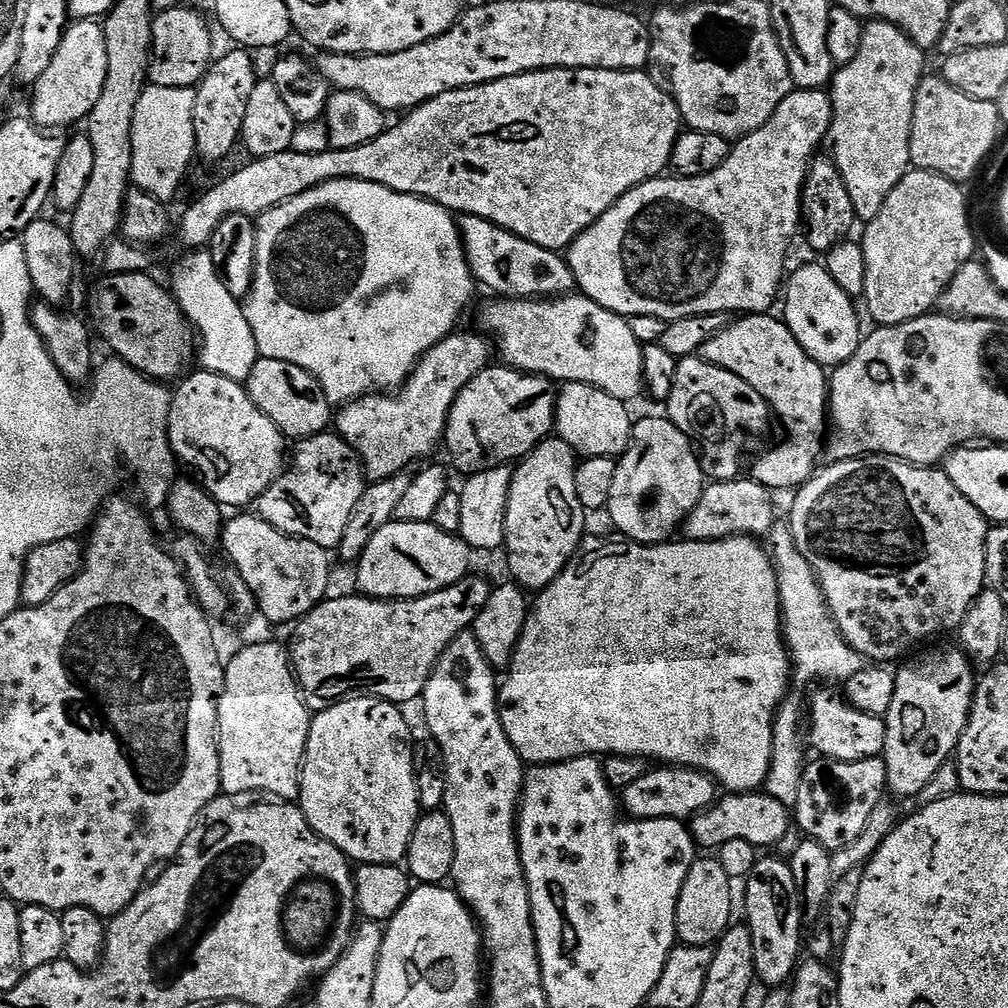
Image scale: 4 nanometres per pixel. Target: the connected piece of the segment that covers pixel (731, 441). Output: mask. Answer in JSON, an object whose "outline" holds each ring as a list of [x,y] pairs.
{"outline":[[[699,354],[681,356],[677,359],[674,386],[670,386],[666,407],[668,407],[667,419],[671,420],[674,426],[678,426],[682,434],[686,434],[686,438],[700,457],[700,468],[705,477],[713,481],[737,479],[743,473],[740,471],[744,468],[744,459],[752,455],[755,457],[761,451],[759,448],[763,446],[764,439],[768,436],[768,427],[771,426],[772,420],[774,424],[774,413],[768,407],[766,398],[762,398],[762,394],[758,394],[758,390],[754,390],[750,382],[742,382],[738,374],[730,374],[730,370],[722,366],[706,362]]]}

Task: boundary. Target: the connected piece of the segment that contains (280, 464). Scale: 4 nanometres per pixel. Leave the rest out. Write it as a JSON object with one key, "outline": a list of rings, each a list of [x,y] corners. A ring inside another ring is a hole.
{"outline":[[[196,370],[193,376],[187,376],[174,388],[172,405],[168,411],[168,441],[172,443],[172,451],[183,467],[185,464],[186,467],[192,468],[191,475],[205,492],[214,497],[217,504],[225,509],[247,509],[244,507],[247,504],[248,507],[255,505],[260,495],[285,471],[286,437],[278,430],[278,426],[274,426],[274,422],[270,422],[270,418],[266,418],[262,410],[258,410],[258,406],[254,406],[247,387],[241,381],[222,378],[218,374],[203,370]]]}

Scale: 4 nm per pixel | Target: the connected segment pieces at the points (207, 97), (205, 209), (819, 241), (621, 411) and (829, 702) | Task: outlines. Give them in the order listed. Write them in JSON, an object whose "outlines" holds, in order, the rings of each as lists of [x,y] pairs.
{"outlines":[[[[239,46],[225,56],[217,55],[208,65],[208,73],[200,79],[194,91],[196,97],[192,103],[192,121],[196,139],[195,155],[208,164],[224,160],[241,143],[242,122],[246,122],[246,102],[258,82],[253,53]]],[[[545,68],[542,72],[523,72],[517,76],[507,76],[494,82],[476,84],[473,88],[455,88],[446,94],[442,94],[433,100],[427,100],[411,109],[407,114],[401,115],[396,125],[385,128],[380,136],[365,145],[356,146],[353,149],[334,149],[329,147],[322,154],[298,154],[291,150],[282,154],[270,154],[269,156],[257,156],[249,159],[245,168],[229,174],[225,180],[220,180],[209,192],[204,192],[192,208],[184,212],[180,220],[180,244],[184,250],[204,250],[212,241],[214,230],[218,230],[218,222],[227,216],[251,216],[259,218],[264,212],[269,212],[274,206],[282,202],[290,202],[290,198],[298,198],[298,194],[306,194],[306,190],[314,190],[331,180],[361,180],[362,182],[374,182],[378,186],[386,186],[395,192],[401,192],[407,196],[417,196],[423,200],[429,200],[440,204],[453,214],[477,216],[494,222],[499,228],[510,230],[518,234],[518,238],[526,238],[526,242],[534,242],[534,246],[542,246],[551,252],[567,250],[591,224],[598,222],[606,210],[610,210],[632,188],[639,184],[645,184],[647,180],[657,179],[663,168],[667,169],[672,162],[672,151],[676,145],[676,139],[682,131],[680,111],[676,101],[668,93],[660,89],[647,71],[619,72],[618,70],[602,70],[601,68]]],[[[820,154],[808,165],[808,173],[804,179],[804,189],[800,199],[800,215],[804,240],[819,254],[826,254],[834,246],[849,239],[853,235],[852,227],[858,224],[854,214],[854,202],[846,190],[846,182],[842,182],[842,174],[831,155]]],[[[565,383],[556,397],[554,432],[581,457],[611,456],[619,458],[628,449],[632,438],[633,417],[628,417],[629,405],[589,384]]],[[[824,686],[821,692],[816,692],[812,696],[812,701],[806,704],[806,740],[812,743],[812,748],[816,751],[817,757],[826,760],[841,760],[842,762],[854,762],[855,760],[875,760],[883,753],[886,742],[886,730],[881,717],[871,716],[857,708],[848,707],[842,699],[839,691],[831,692],[831,687]]]]}

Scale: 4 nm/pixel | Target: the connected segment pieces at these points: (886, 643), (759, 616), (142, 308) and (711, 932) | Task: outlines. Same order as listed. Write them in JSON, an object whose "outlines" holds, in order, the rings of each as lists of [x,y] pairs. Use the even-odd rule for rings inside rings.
{"outlines":[[[[877,455],[862,456],[859,460],[837,460],[827,466],[829,468],[821,467],[812,479],[801,484],[795,493],[797,496],[792,504],[790,527],[802,558],[806,558],[806,562],[810,562],[814,570],[816,581],[824,592],[828,608],[842,638],[846,638],[848,645],[858,650],[858,654],[862,654],[865,661],[892,662],[888,660],[899,661],[907,657],[913,651],[912,644],[918,643],[919,640],[940,636],[951,628],[952,631],[959,629],[962,618],[966,618],[966,610],[970,610],[978,594],[986,587],[986,534],[990,524],[978,510],[978,506],[974,506],[974,502],[970,502],[970,498],[966,498],[966,494],[962,494],[962,490],[958,490],[954,482],[950,482],[947,472],[936,466],[917,466],[904,460],[895,460],[893,456]]],[[[727,536],[724,540],[690,540],[687,538],[677,539],[675,542],[662,544],[634,544],[625,542],[623,539],[616,540],[591,540],[585,539],[581,543],[579,552],[554,578],[554,582],[539,593],[540,596],[531,605],[528,613],[528,621],[524,623],[524,629],[520,640],[516,644],[516,653],[512,656],[512,663],[506,669],[506,675],[498,688],[498,699],[500,701],[500,721],[506,730],[508,740],[514,746],[521,760],[532,766],[543,766],[545,764],[560,764],[563,760],[573,760],[579,756],[594,756],[603,758],[606,756],[635,756],[637,758],[651,758],[664,766],[679,766],[681,768],[694,768],[705,776],[721,778],[720,776],[760,776],[767,777],[772,761],[772,724],[776,720],[777,711],[782,701],[789,695],[790,673],[792,662],[788,655],[788,645],[784,643],[782,635],[782,621],[780,618],[780,595],[778,594],[778,582],[776,571],[772,568],[772,557],[768,555],[765,545],[759,539],[751,536]]],[[[148,272],[105,275],[103,279],[88,296],[91,327],[100,328],[101,338],[116,351],[113,353],[144,376],[157,382],[179,377],[188,359],[191,356],[193,359],[194,333],[184,312],[176,305],[176,297]]],[[[698,858],[682,882],[682,890],[676,903],[676,934],[679,943],[693,948],[706,948],[715,945],[733,923],[732,888],[734,882],[722,870],[719,859]]]]}

